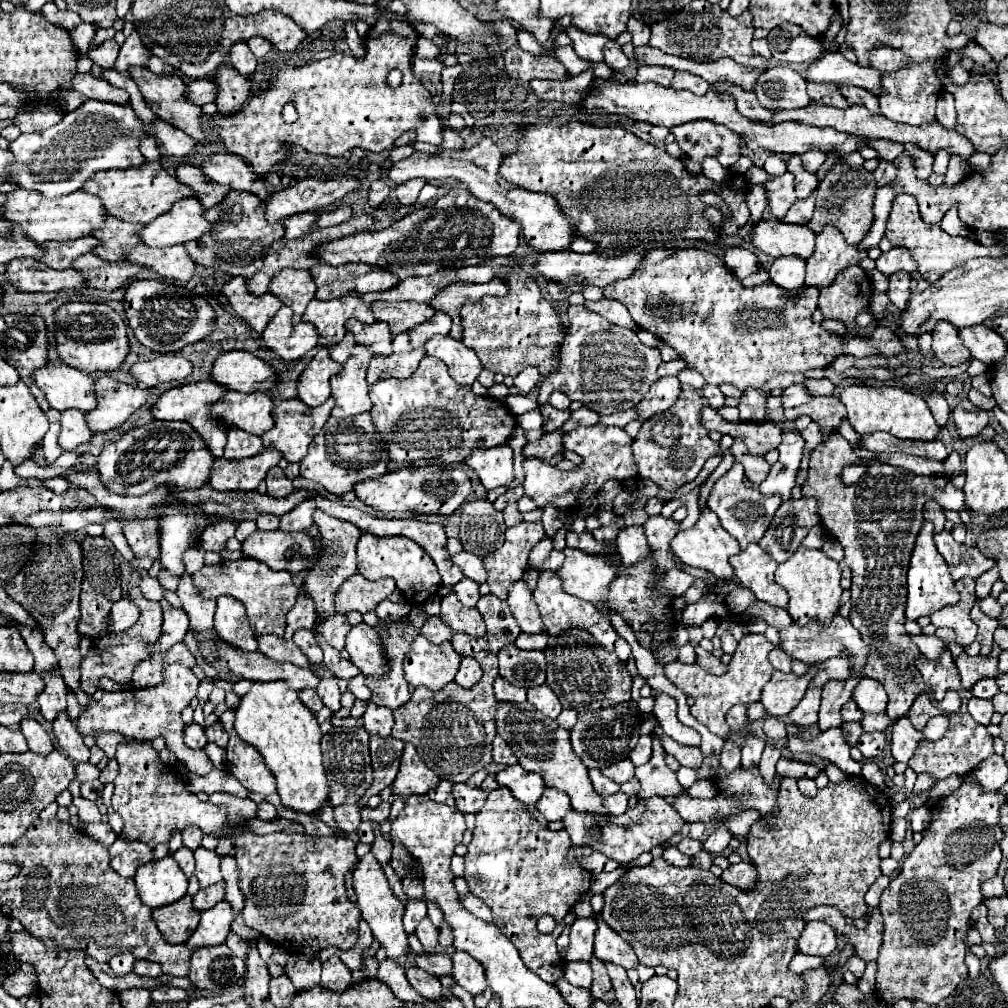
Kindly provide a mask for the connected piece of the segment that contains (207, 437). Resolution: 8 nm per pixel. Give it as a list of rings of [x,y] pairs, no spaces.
[[[202,380],[202,382],[174,386],[158,398],[158,402],[152,408],[152,414],[156,420],[186,420],[186,422],[190,422],[190,426],[194,430],[198,430],[198,434],[204,438],[204,442],[208,442],[208,448],[212,450],[212,454],[216,458],[220,458],[222,450],[224,450],[224,442],[226,442],[226,426],[220,420],[212,418],[210,410],[224,396],[224,392],[228,392],[228,388],[224,388],[222,384],[216,384],[214,380]]]

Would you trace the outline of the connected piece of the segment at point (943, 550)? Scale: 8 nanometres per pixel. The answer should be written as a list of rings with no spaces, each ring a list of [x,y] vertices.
[[[948,530],[938,532],[934,536],[934,542],[936,542],[938,552],[948,562],[954,580],[960,580],[964,576],[978,578],[980,574],[984,574],[986,570],[990,570],[994,566],[992,558],[986,558],[980,550],[976,550],[976,546],[958,544]]]

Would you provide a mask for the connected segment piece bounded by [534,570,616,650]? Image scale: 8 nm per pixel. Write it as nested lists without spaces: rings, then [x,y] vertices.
[[[542,570],[540,572],[536,588],[534,588],[534,602],[540,608],[540,616],[542,616],[542,622],[544,622],[544,628],[546,628],[548,634],[556,636],[558,632],[566,632],[570,628],[580,628],[580,630],[588,630],[598,640],[598,644],[604,646],[606,650],[614,648],[616,630],[610,624],[608,616],[602,614],[600,610],[596,610],[596,606],[592,606],[590,602],[584,602],[576,596],[566,594],[564,588],[562,588],[562,580],[560,580],[556,570]]]

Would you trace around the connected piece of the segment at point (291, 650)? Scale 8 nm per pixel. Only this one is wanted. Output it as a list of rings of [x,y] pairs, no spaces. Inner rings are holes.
[[[266,634],[266,636],[258,638],[258,650],[262,654],[266,654],[268,658],[272,658],[272,660],[292,662],[292,664],[296,664],[300,668],[310,668],[308,658],[302,654],[302,650],[292,640],[284,640],[284,638]]]

